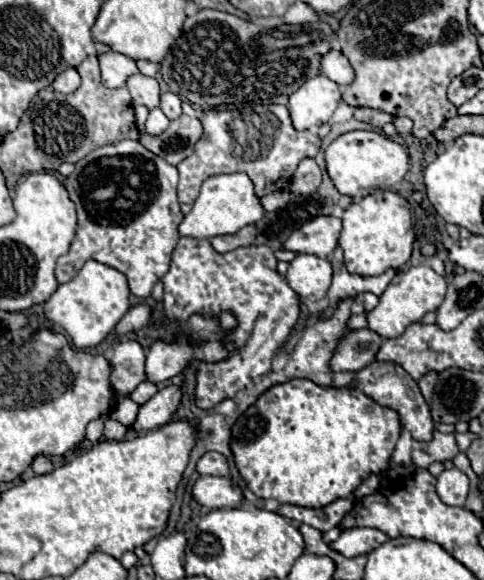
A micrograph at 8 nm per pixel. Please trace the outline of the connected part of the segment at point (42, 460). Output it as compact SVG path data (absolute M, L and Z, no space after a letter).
M38 456L38 458L34 458L34 462L32 462L32 470L34 470L36 474L48 474L48 472L54 470L54 466L52 466L52 462L50 462L46 456Z

